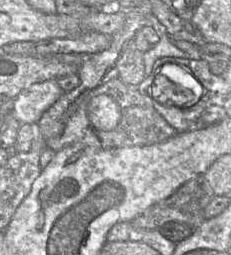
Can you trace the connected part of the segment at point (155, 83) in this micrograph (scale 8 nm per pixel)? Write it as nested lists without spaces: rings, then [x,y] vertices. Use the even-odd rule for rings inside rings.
[[[158,62],[137,89],[144,98],[144,91],[148,89],[150,96],[160,104],[178,108],[195,105],[204,93],[202,84],[192,74],[175,64]]]

